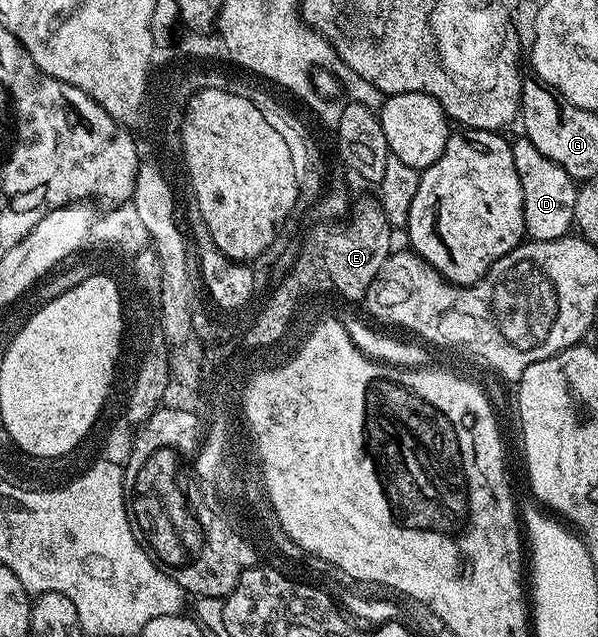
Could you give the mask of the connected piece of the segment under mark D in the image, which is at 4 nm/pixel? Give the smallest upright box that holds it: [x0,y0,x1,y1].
[512,138,579,243]

